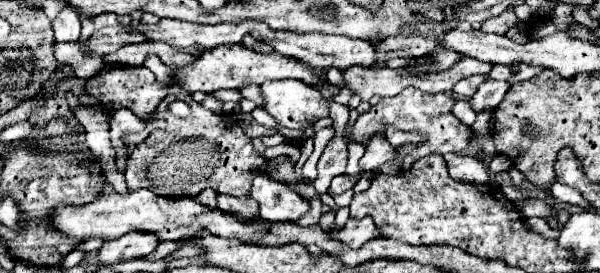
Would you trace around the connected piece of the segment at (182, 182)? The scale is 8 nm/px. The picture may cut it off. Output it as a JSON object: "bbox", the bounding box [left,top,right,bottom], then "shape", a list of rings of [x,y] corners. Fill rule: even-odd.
{"bbox":[125,102,271,198],"shape":[[[191,102],[189,106],[189,120],[185,120],[185,126],[177,126],[181,136],[165,136],[163,130],[155,130],[129,154],[125,170],[127,186],[131,190],[145,188],[167,198],[195,198],[205,188],[213,188],[217,194],[249,196],[251,180],[255,174],[267,174],[271,160],[263,158],[253,148],[253,142],[243,132],[237,116],[225,112],[215,114],[197,102]],[[197,132],[205,132],[205,136],[197,136]]]}

